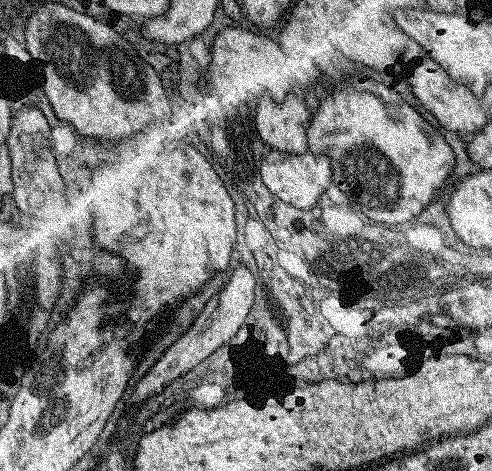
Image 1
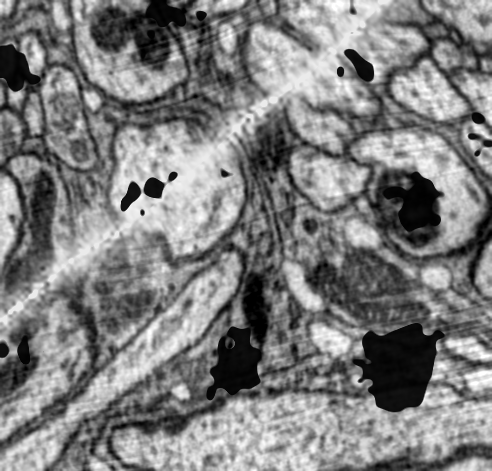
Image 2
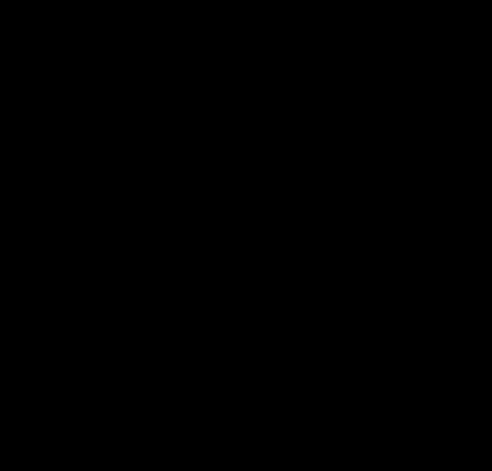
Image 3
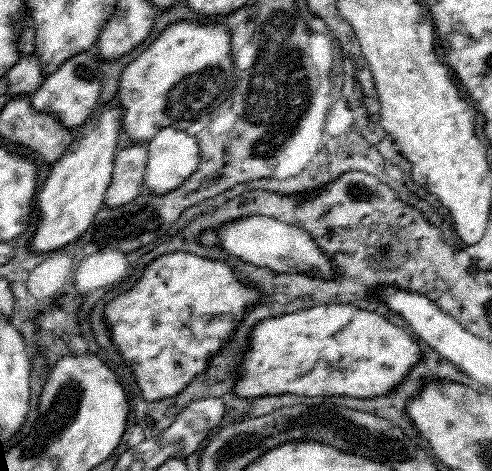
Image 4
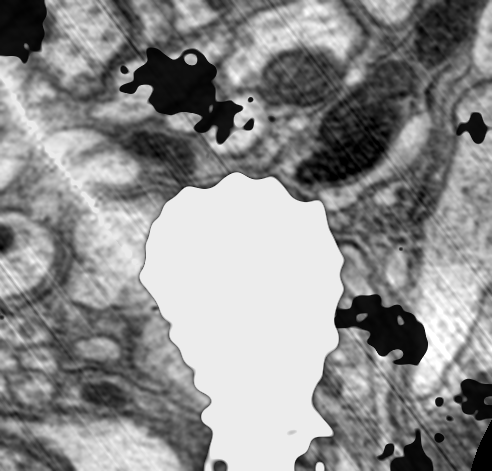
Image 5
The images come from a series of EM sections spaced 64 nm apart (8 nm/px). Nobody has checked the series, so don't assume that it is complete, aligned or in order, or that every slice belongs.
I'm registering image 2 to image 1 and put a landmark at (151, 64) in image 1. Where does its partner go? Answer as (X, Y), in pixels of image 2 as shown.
(176, 40)

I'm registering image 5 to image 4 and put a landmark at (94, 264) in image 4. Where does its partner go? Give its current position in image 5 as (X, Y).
(111, 163)

